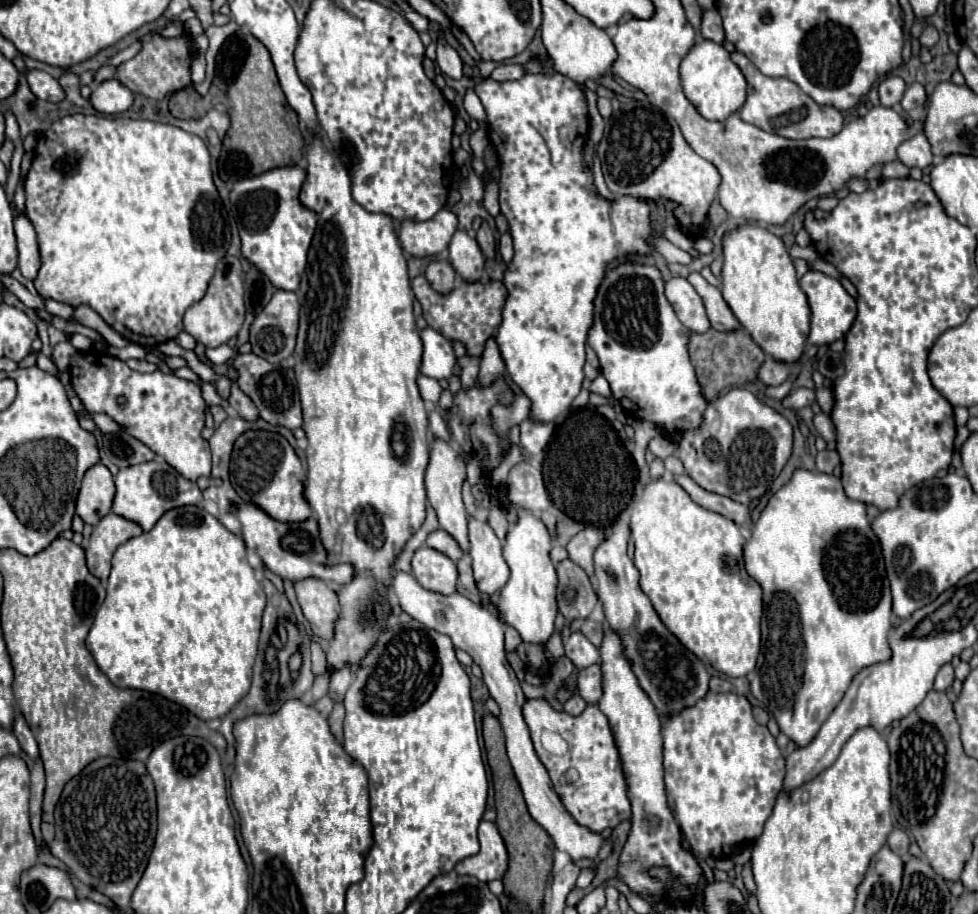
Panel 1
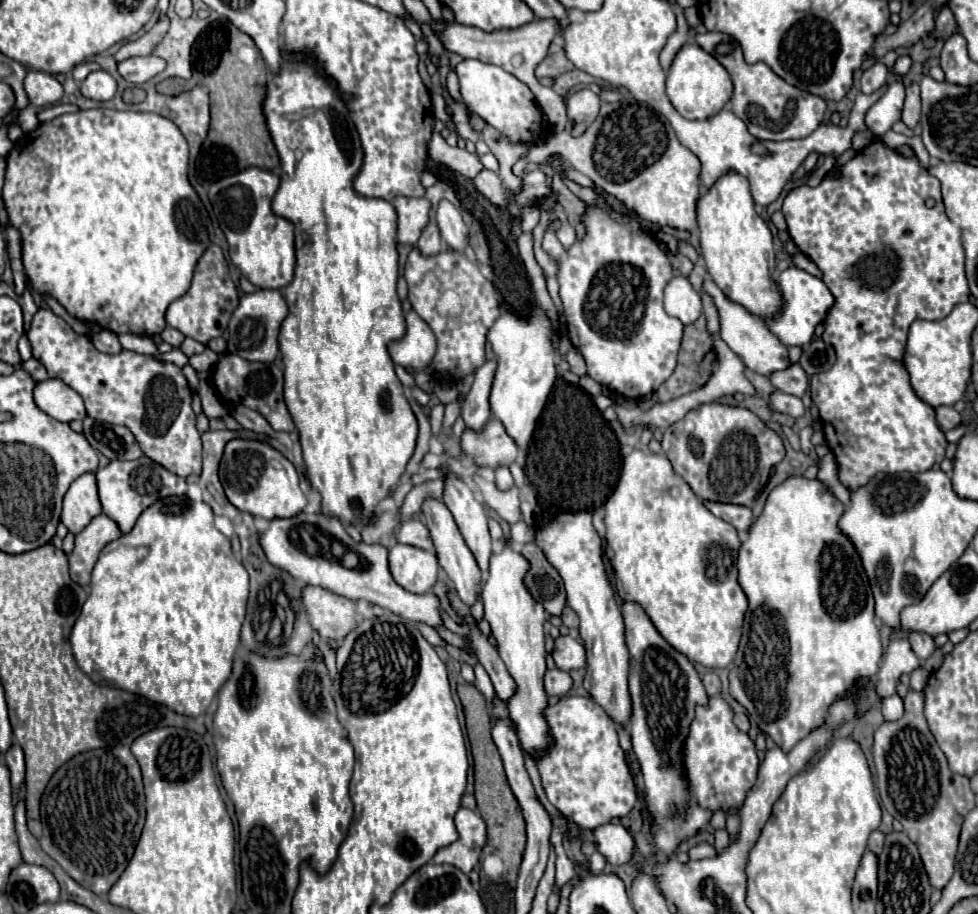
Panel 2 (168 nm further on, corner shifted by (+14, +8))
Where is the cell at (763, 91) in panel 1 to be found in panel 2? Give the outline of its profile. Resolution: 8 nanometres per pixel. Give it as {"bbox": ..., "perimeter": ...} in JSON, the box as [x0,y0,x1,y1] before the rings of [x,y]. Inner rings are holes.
{"bbox":[696,32,826,140],"perimeter":[[[706,32],[698,34],[696,44],[712,54],[732,76],[734,82],[734,96],[730,100],[732,112],[748,126],[748,132],[758,140],[790,140],[790,138],[804,138],[812,134],[824,120],[826,102],[820,96],[804,92],[796,86],[790,86],[780,76],[776,76],[764,62],[746,64],[740,44],[722,32]]]}

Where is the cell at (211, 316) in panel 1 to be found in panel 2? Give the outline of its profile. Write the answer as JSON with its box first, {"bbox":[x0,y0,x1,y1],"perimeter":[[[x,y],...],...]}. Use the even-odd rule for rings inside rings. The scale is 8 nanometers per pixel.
{"bbox":[166,244,238,344],"perimeter":[[[210,244],[196,264],[190,290],[168,306],[166,324],[180,330],[188,338],[194,338],[200,344],[208,344],[208,340],[224,334],[236,306],[238,306],[238,290],[230,278],[224,252],[220,246]]]}

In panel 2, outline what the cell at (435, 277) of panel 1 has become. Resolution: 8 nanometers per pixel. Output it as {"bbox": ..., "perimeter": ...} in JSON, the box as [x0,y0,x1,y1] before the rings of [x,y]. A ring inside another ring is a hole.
{"bbox":[418,214,442,256],"perimeter":[[[430,214],[430,222],[426,224],[426,228],[422,230],[422,236],[418,240],[418,248],[422,250],[422,254],[432,256],[436,252],[440,252],[442,248],[442,240],[440,240],[440,230],[438,224],[434,220],[434,214]]]}

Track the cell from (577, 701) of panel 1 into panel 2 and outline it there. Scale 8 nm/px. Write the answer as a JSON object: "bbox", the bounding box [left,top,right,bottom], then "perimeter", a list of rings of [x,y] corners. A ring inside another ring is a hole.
{"bbox":[544,668,572,696],"perimeter":[[[552,668],[544,676],[544,686],[546,686],[546,692],[550,696],[564,696],[572,686],[572,678],[570,678],[568,672]]]}

